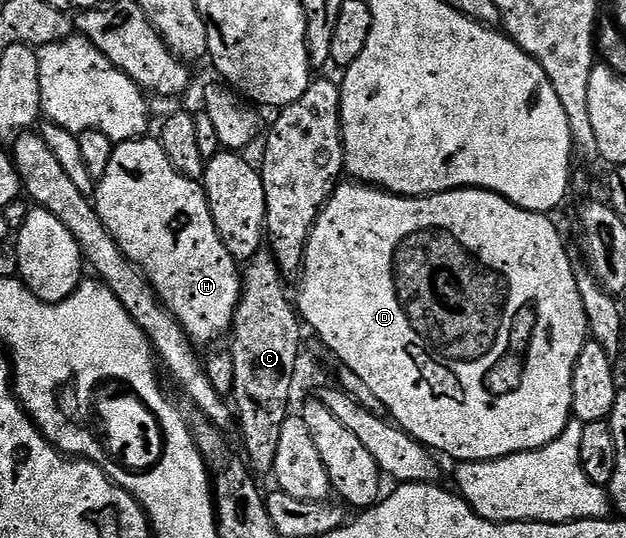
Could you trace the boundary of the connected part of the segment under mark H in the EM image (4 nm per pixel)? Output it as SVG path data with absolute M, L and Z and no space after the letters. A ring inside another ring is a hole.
M141 138L138 140L127 140L116 145L114 154L110 158L110 166L106 166L106 174L100 179L94 189L94 203L96 213L102 218L102 222L106 226L106 230L114 238L114 242L118 242L118 246L122 250L122 254L126 254L128 260L133 260L135 264L144 271L144 277L151 282L152 288L156 291L156 297L166 305L172 312L172 317L182 326L182 330L188 339L197 346L203 344L212 344L215 340L220 340L229 335L232 331L232 319L236 313L236 307L240 301L240 282L242 279L241 269L238 267L237 260L232 257L230 250L226 250L226 246L222 242L222 238L218 234L218 230L214 226L214 218L210 214L210 206L208 199L204 193L204 186L201 181L191 180L182 174L178 174L178 170L174 170L174 166L170 162L170 158L166 158L166 150L162 150L159 139Z

